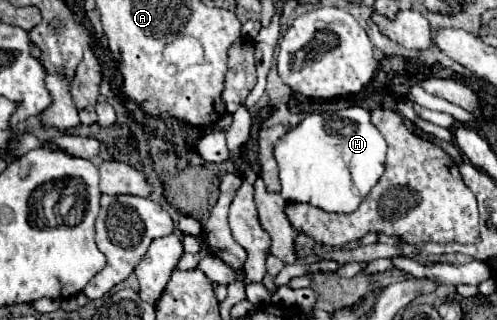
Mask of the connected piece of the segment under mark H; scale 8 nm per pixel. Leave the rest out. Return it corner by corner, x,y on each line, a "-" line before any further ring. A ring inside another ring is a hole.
363,107
311,113
275,147
281,195
289,203
307,203
325,211
353,213
383,175
387,143

